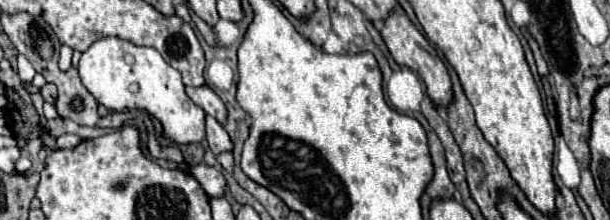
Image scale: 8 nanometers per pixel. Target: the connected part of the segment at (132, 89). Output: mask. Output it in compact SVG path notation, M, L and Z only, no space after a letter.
M119 37L95 41L79 61L79 75L87 91L111 111L143 109L159 119L163 137L181 145L197 143L205 137L205 111L191 103L181 81L181 73L173 69L153 47L137 47Z

